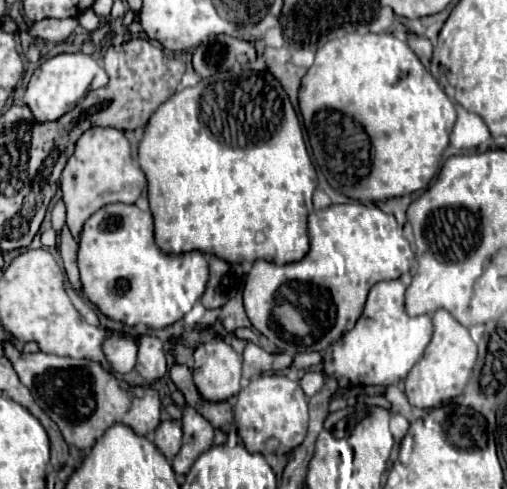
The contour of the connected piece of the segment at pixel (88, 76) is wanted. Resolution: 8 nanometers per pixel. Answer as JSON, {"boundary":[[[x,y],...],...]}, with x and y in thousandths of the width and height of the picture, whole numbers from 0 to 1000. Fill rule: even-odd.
{"boundary":[[[164,106],[116,110],[116,115],[89,123],[65,147],[45,204],[61,221],[69,245],[77,245],[77,249],[116,245],[120,237],[140,227],[172,188],[203,180],[211,168],[215,168],[215,155],[211,155],[207,139],[183,115],[172,115]]]}

